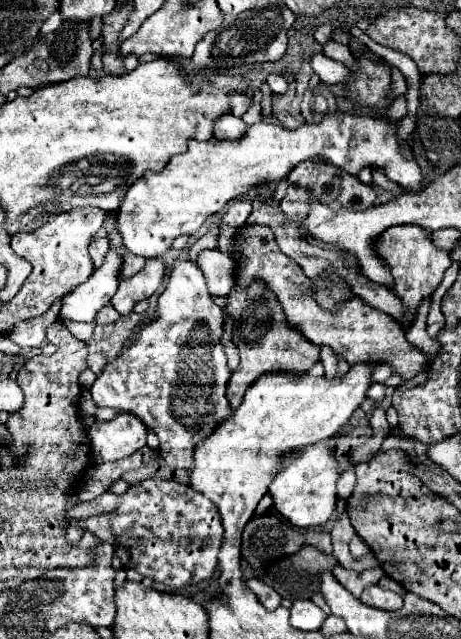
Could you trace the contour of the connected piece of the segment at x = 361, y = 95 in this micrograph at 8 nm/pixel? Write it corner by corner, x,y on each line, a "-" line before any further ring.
352,52
356,66
350,68
352,78
342,82
344,84
344,98
352,100
354,106
348,110
336,108
324,116
320,124
312,126
300,126
294,130
268,124
268,122
258,122
246,128
246,132
238,140
216,140
216,142
190,142
188,150
182,154
174,154
170,162
166,164
164,170
160,172
148,172
144,174
130,190
126,192
126,198
122,200
116,216
116,226
122,234
126,250
140,254
144,258
158,258
162,256
178,238
180,234
194,234
208,216
216,214
222,210
230,200
236,198
250,197
260,194
260,188
264,184
274,184
280,182
290,174
294,166
298,166
304,160
324,160
332,166
338,166
346,170
348,174
358,176
362,168
372,168
372,170
382,170
392,182
400,184
406,190
420,192
424,186
422,170
414,158
406,158
402,154
402,146
398,142
398,122
388,118
388,110
392,106
390,98
390,86
392,86
392,76
390,76
390,66
382,56
368,54
368,52

